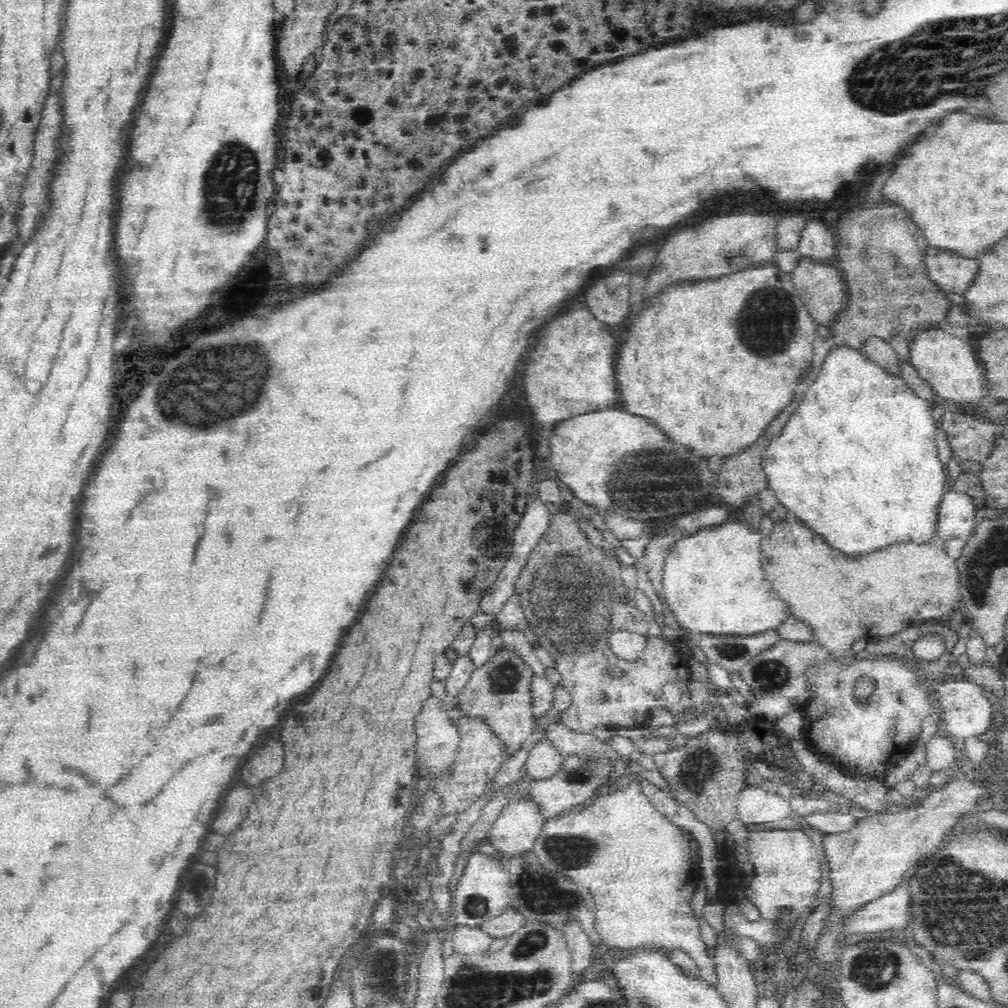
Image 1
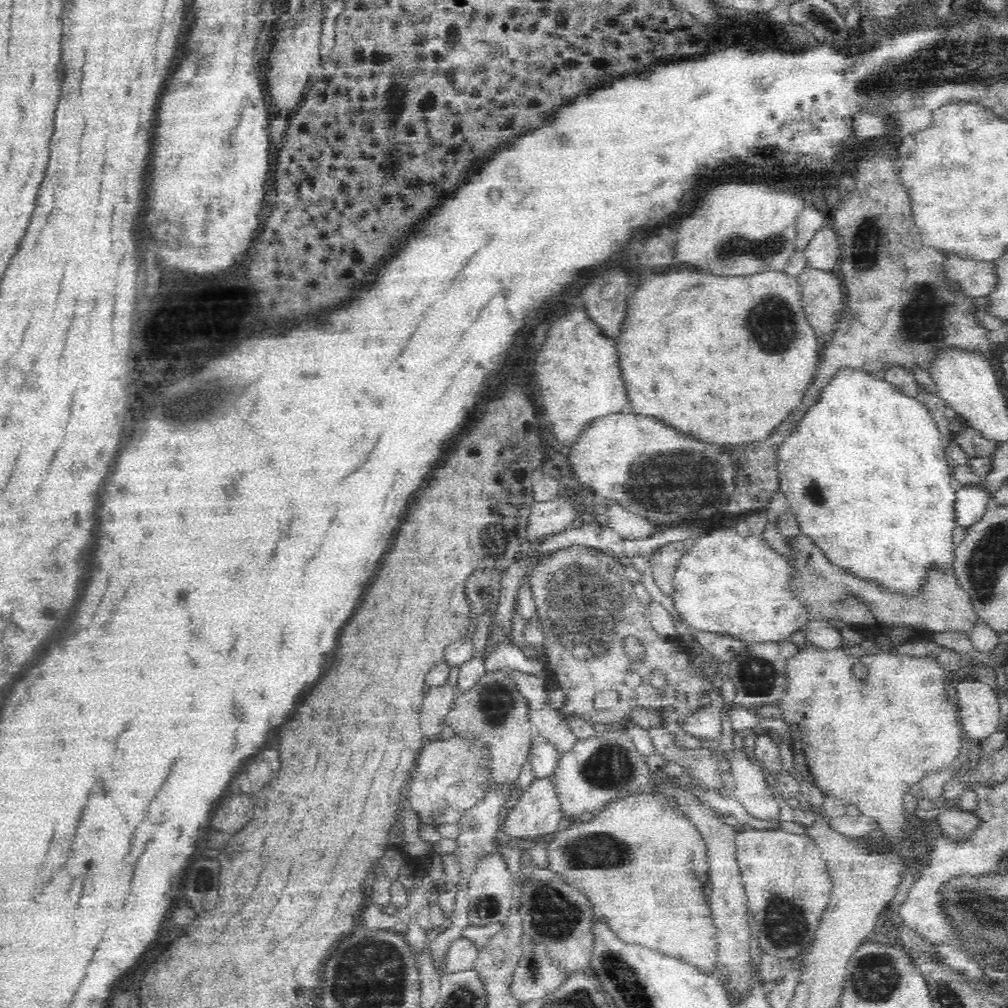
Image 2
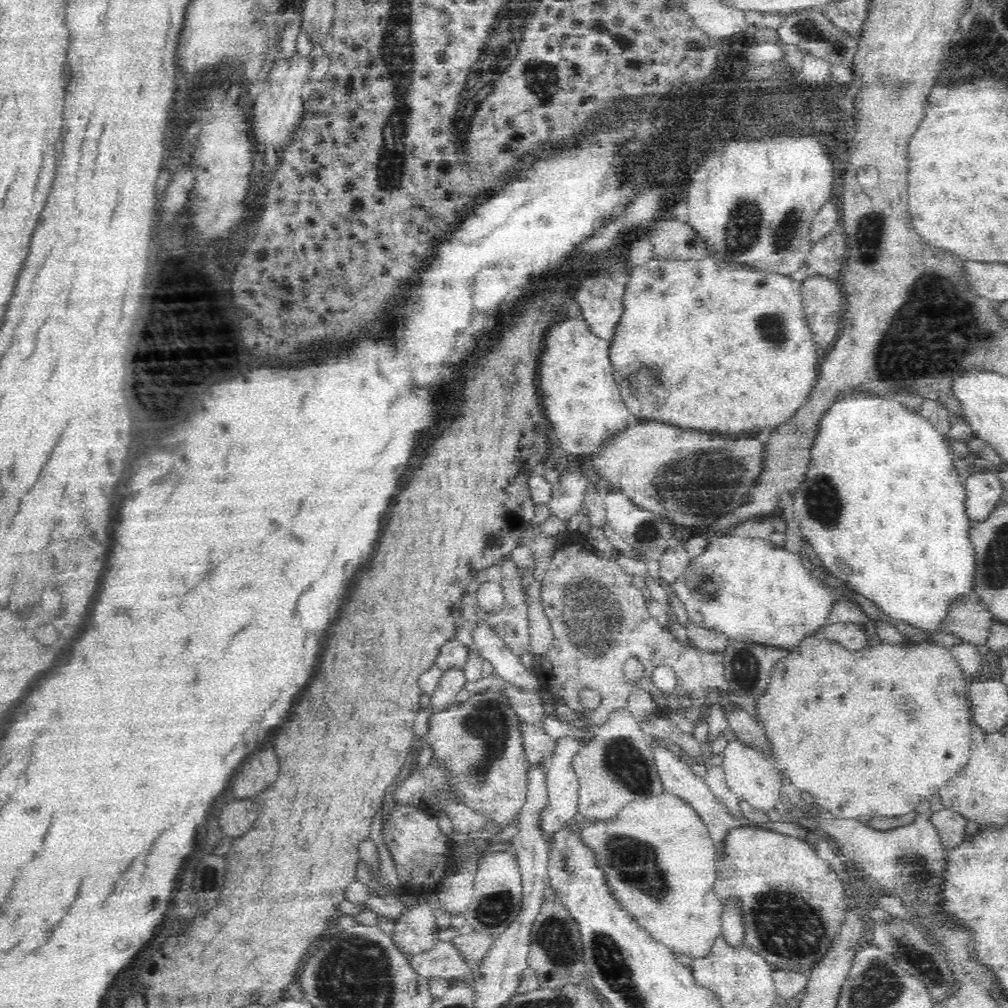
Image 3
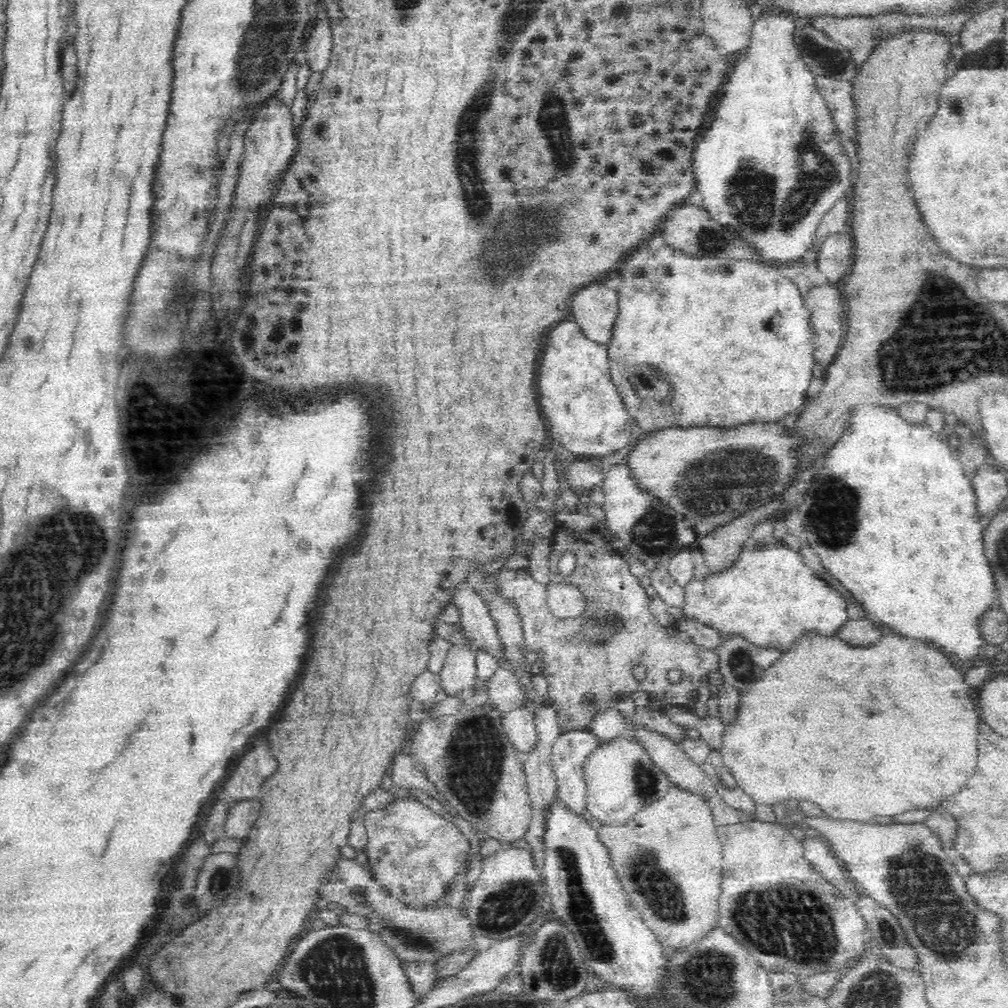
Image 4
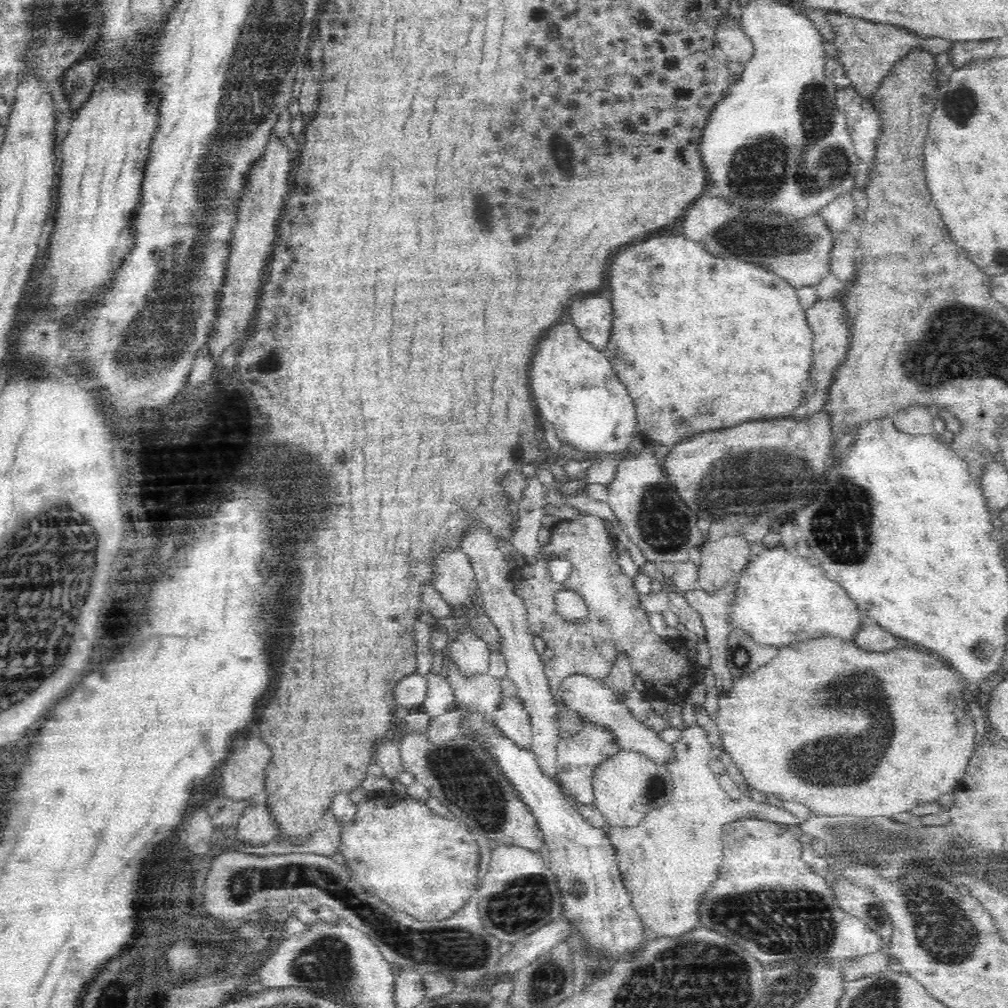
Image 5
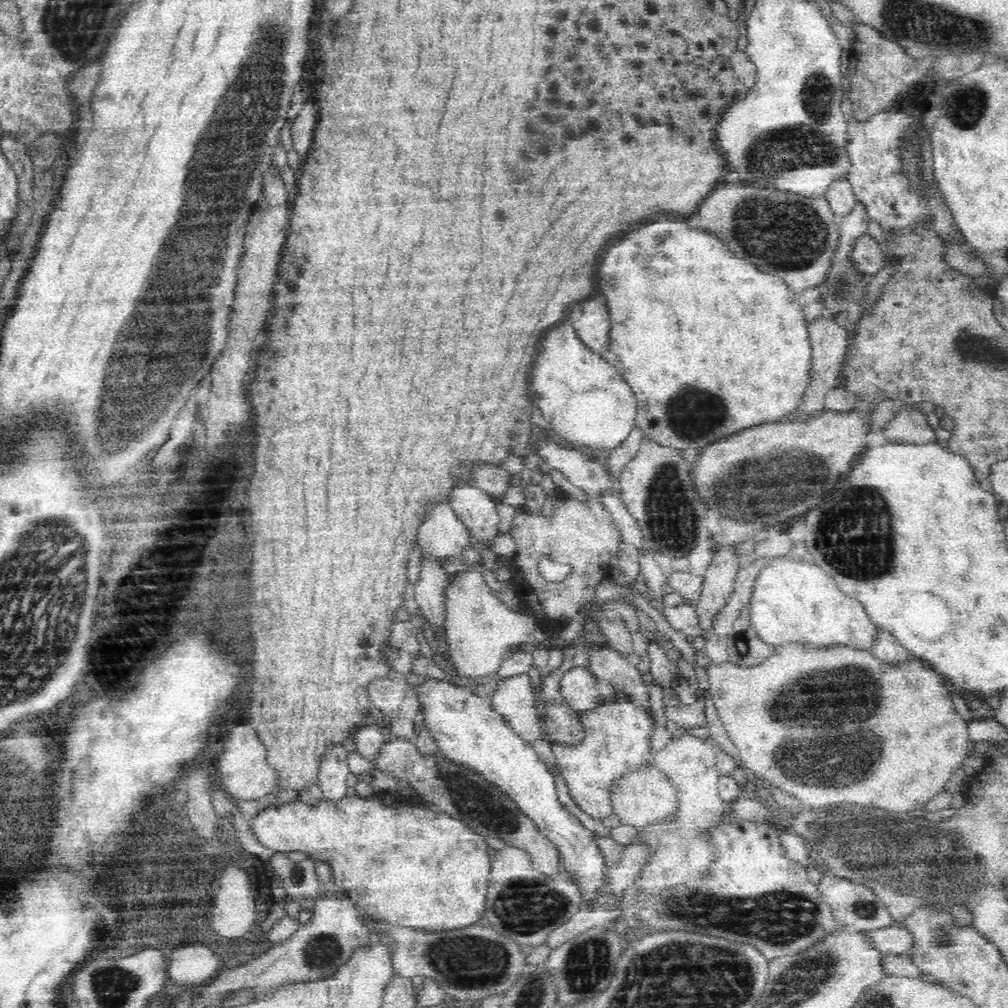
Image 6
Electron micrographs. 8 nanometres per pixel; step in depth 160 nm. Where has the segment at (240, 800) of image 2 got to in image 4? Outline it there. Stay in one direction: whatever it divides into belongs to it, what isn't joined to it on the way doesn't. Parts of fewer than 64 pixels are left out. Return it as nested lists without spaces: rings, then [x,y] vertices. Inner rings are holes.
[[[254,799],[247,801],[235,802],[235,805],[231,807],[224,823],[225,837],[234,837],[238,839],[244,838],[252,824],[258,820],[259,812],[261,809],[261,803]]]

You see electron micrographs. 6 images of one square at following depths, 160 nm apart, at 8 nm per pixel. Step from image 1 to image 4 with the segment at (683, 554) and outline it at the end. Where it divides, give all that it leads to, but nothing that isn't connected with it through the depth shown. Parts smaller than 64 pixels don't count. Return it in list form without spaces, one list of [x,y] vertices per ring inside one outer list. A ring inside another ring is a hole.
[[[771,545],[762,549],[742,548],[736,560],[729,567],[712,571],[706,578],[698,580],[693,576],[683,586],[683,616],[710,626],[722,633],[724,638],[737,635],[746,642],[759,647],[779,650],[785,653],[804,633],[820,636],[836,635],[849,646],[870,646],[881,636],[870,619],[849,619],[846,601],[820,576],[816,576],[802,560],[798,552],[786,547]]]

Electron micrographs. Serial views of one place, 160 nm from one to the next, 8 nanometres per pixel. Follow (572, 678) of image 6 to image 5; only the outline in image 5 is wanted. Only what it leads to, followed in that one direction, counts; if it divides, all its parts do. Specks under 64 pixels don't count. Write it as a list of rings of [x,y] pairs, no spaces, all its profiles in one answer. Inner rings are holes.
[[[572,674],[566,677],[560,685],[561,698],[570,709],[580,713],[583,722],[590,722],[600,728],[604,728],[612,735],[614,744],[622,750],[634,750],[645,754],[654,762],[662,765],[672,764],[676,762],[676,749],[674,745],[668,744],[666,740],[662,740],[660,736],[639,721],[624,703],[622,698],[614,694],[612,690],[604,682],[594,680],[589,676],[581,674]]]

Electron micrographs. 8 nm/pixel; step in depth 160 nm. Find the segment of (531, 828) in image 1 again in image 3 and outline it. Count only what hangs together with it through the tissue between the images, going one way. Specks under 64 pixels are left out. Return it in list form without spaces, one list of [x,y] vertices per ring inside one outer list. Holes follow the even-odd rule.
[[[564,736],[557,740],[556,750],[548,759],[545,771],[545,796],[547,801],[539,810],[540,831],[542,834],[560,833],[569,823],[574,822],[574,816],[577,813],[577,794],[578,785],[575,780],[575,774],[571,770],[571,758],[574,753],[582,746],[581,738]]]

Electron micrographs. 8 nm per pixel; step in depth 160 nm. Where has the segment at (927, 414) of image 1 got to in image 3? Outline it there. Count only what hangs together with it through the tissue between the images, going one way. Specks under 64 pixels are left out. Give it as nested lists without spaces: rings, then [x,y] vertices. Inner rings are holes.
[[[844,388],[834,404],[824,412],[818,422],[815,437],[809,450],[809,461],[803,484],[791,494],[794,497],[795,519],[800,525],[803,536],[816,552],[819,560],[831,575],[871,600],[891,618],[898,619],[926,633],[938,631],[941,618],[947,613],[952,598],[971,592],[973,585],[974,557],[969,539],[969,528],[973,525],[967,520],[963,481],[958,477],[954,458],[949,447],[949,439],[938,432],[919,412],[911,412],[904,403],[893,396],[872,394],[861,388]]]

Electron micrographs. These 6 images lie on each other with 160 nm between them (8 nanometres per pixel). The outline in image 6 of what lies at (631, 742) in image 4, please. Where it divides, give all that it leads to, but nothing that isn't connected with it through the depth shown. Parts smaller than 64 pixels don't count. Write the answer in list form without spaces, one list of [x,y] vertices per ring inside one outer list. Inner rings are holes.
[[[652,762],[640,765],[635,769],[620,775],[609,788],[609,804],[611,814],[614,814],[624,825],[636,829],[648,826],[650,823],[670,820],[677,807],[677,792],[669,778]]]

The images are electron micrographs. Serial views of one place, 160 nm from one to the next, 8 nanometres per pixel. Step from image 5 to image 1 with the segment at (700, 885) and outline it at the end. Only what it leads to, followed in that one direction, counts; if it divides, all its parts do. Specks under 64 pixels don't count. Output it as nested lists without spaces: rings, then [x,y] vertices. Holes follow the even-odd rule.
[[[640,782],[616,786],[610,794],[598,798],[588,808],[566,812],[546,819],[540,836],[530,851],[536,855],[540,867],[570,877],[575,884],[590,890],[595,899],[595,931],[599,941],[610,950],[630,950],[645,945],[660,946],[665,953],[672,949],[688,951],[700,968],[702,979],[716,988],[717,969],[700,937],[699,921],[695,918],[690,900],[700,883],[699,845],[683,828],[660,813],[642,793]]]

